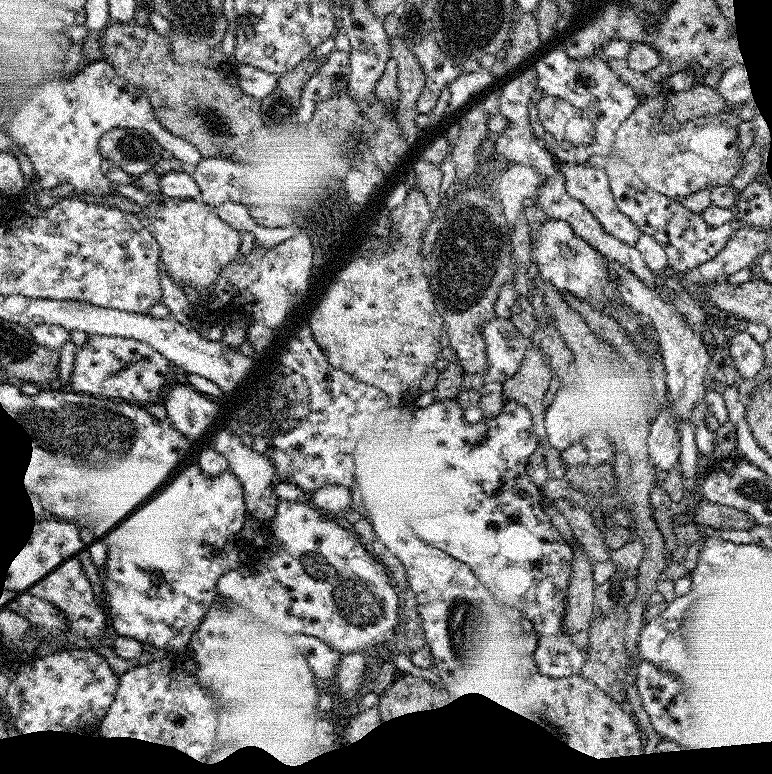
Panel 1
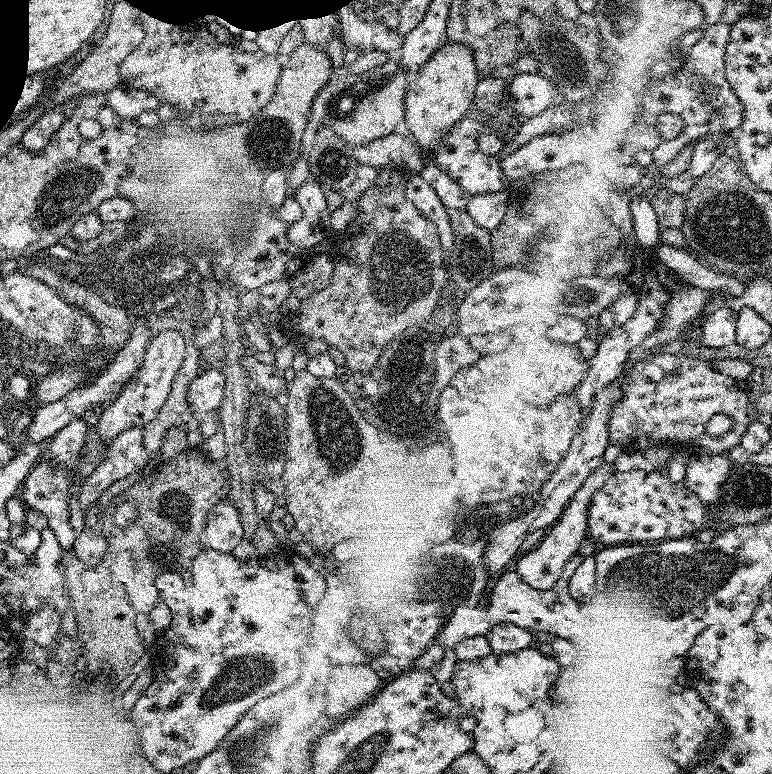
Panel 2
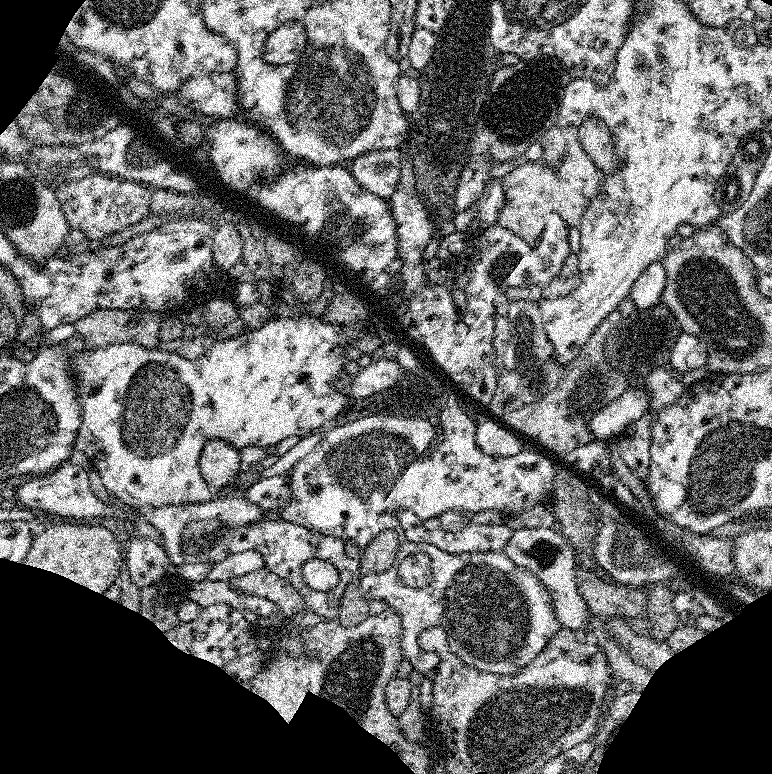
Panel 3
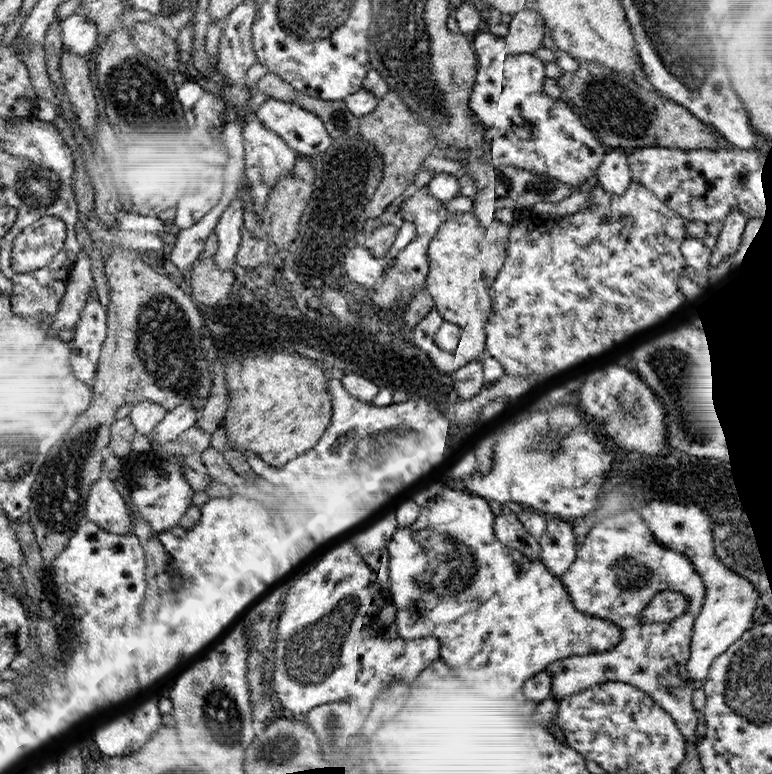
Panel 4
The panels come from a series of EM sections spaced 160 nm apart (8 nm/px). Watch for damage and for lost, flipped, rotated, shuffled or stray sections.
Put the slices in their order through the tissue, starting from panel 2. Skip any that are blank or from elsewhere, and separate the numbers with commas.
2, 1, 4, 3

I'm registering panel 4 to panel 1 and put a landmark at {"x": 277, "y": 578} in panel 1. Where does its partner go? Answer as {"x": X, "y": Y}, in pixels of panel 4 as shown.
{"x": 383, "y": 651}

